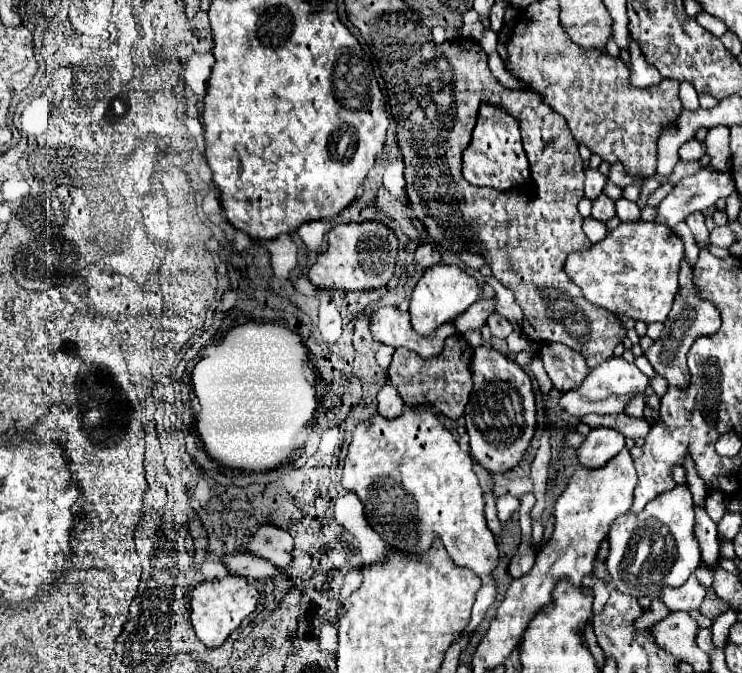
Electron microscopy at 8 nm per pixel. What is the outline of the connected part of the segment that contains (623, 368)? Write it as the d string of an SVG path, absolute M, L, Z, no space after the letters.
M610 358L600 366L594 366L580 388L564 392L560 398L560 406L568 414L578 418L586 414L620 414L634 394L644 394L646 386L648 378L634 364L626 362L624 358Z

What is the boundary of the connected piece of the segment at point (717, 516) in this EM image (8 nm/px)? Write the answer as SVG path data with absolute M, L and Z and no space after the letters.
M710 492L705 500L705 509L712 520L718 524L726 510L726 498L722 496L722 492Z

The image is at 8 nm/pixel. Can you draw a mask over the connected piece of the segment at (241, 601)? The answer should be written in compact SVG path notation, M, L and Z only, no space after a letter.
M226 576L224 580L200 582L192 592L192 626L196 636L208 648L218 648L242 624L242 620L256 610L258 598L258 590L246 578Z

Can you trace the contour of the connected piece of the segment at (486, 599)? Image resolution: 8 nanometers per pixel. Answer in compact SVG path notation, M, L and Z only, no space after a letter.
M492 578L484 580L482 588L480 588L478 594L476 594L476 602L474 602L474 608L472 608L472 622L468 624L468 626L472 626L472 632L474 632L474 630L478 628L478 624L482 622L488 606L490 606L492 600L494 600L494 594L496 594L496 584L494 584L494 580L492 580Z

